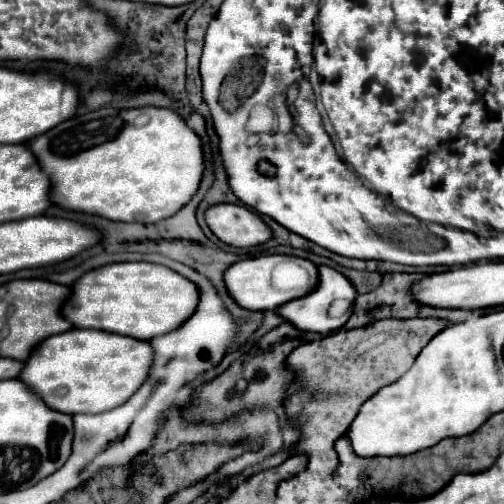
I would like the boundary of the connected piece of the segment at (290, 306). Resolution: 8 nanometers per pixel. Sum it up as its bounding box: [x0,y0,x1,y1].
[276,266,356,334]

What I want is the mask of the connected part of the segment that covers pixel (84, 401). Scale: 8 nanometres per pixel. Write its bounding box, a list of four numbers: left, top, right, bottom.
[18,330,152,414]

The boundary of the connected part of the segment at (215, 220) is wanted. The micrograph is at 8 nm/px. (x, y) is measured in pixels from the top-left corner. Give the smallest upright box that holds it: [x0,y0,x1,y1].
[204,204,272,248]

